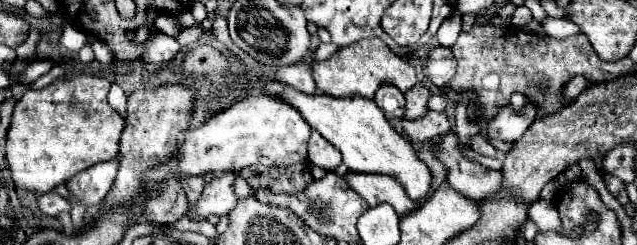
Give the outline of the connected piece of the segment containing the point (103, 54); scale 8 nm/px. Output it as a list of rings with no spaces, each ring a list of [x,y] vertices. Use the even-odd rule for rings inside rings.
[[[97,40],[97,42],[91,44],[91,48],[93,48],[93,52],[95,52],[95,60],[99,60],[101,64],[111,64],[111,62],[113,62],[115,56],[107,50],[107,44],[105,44],[105,42]]]

